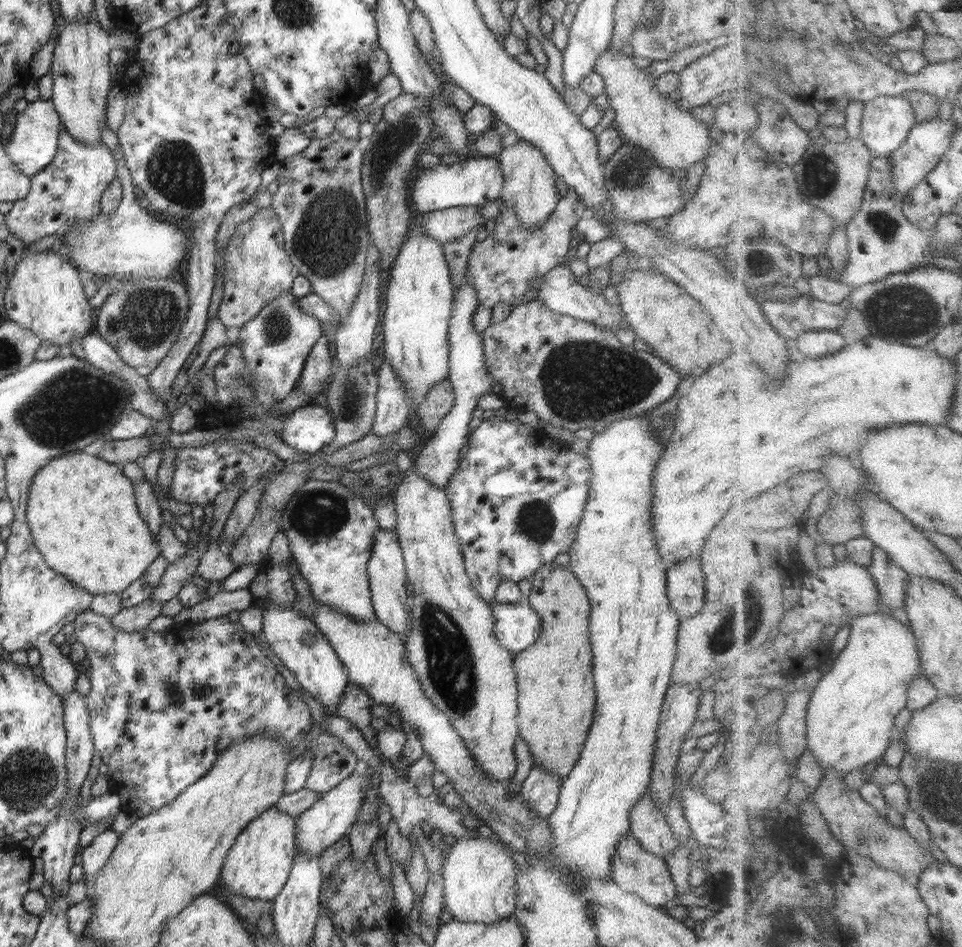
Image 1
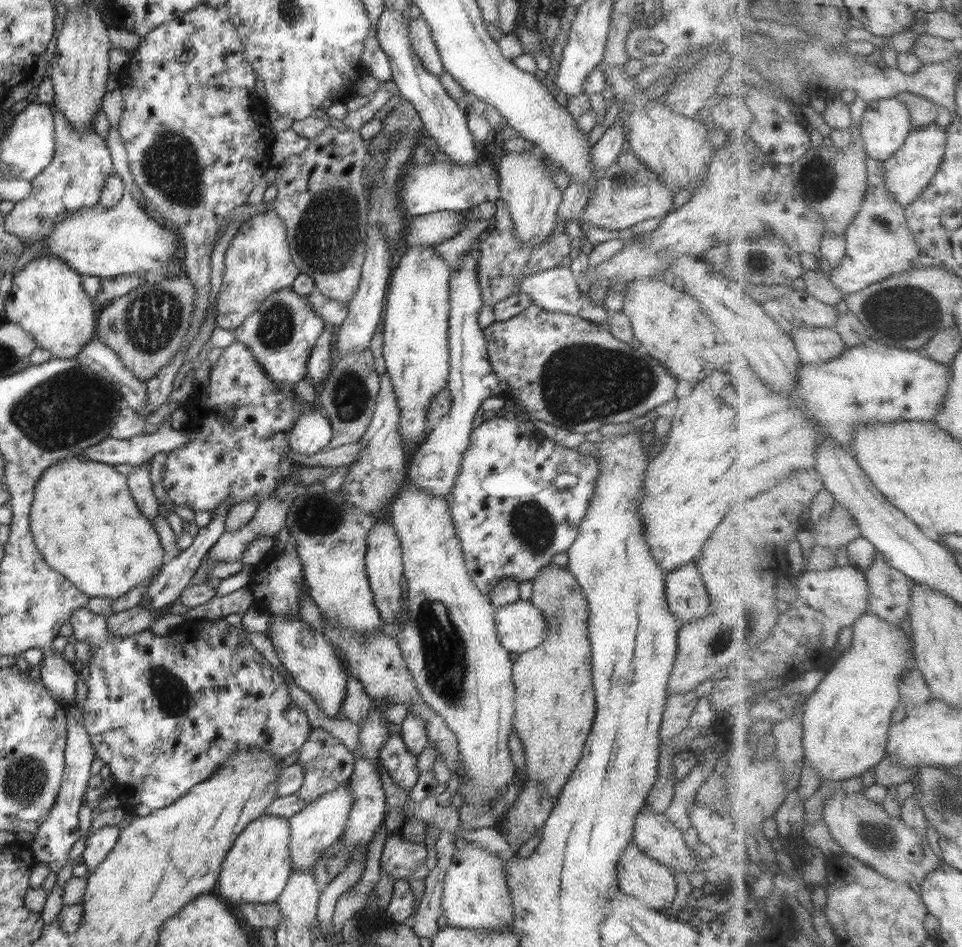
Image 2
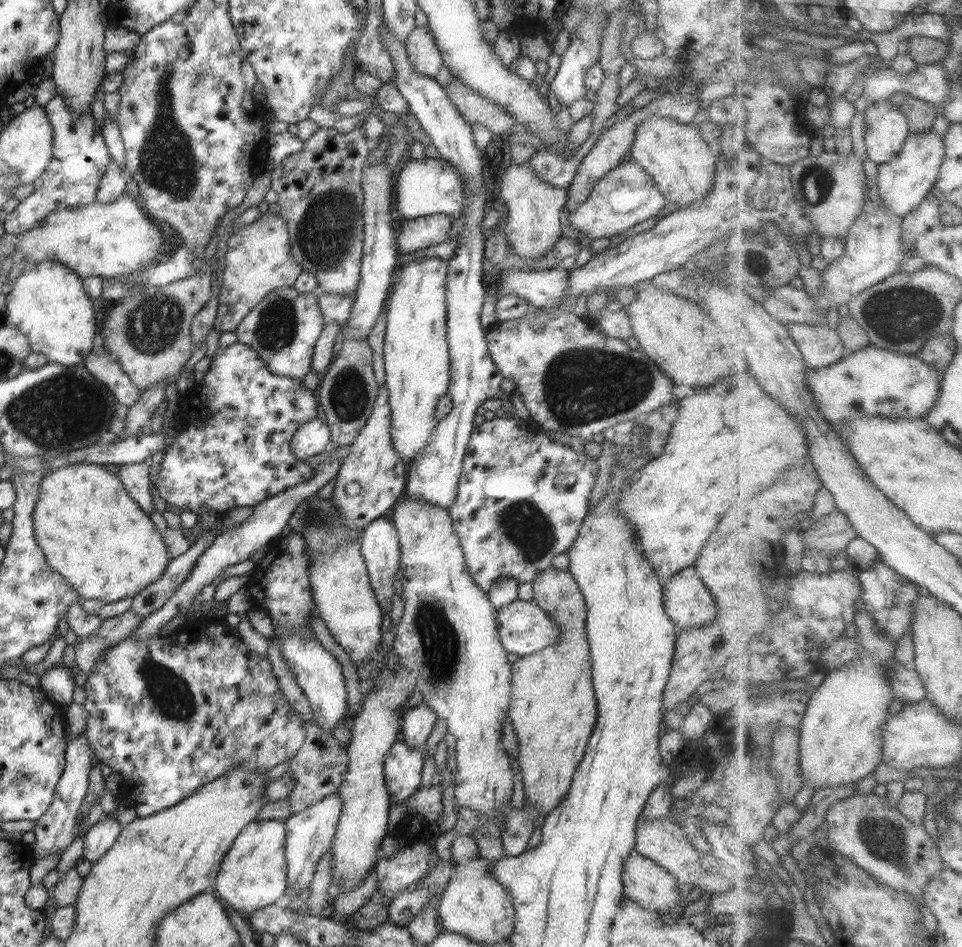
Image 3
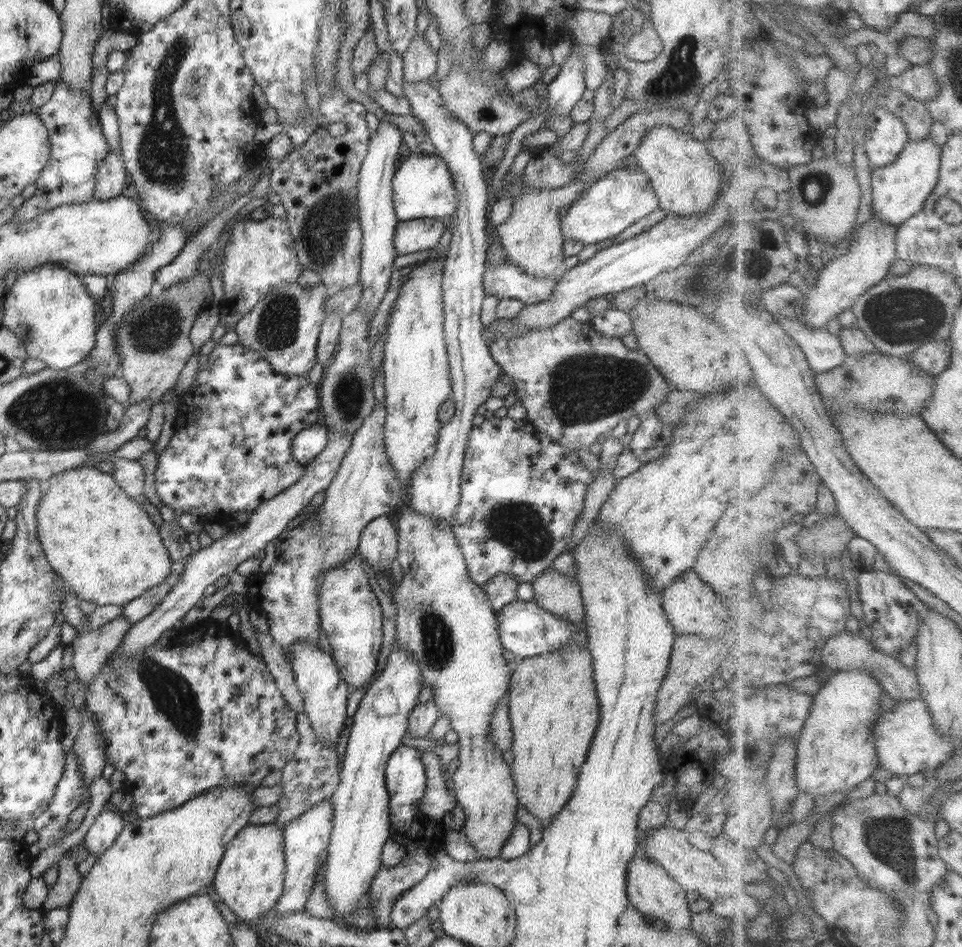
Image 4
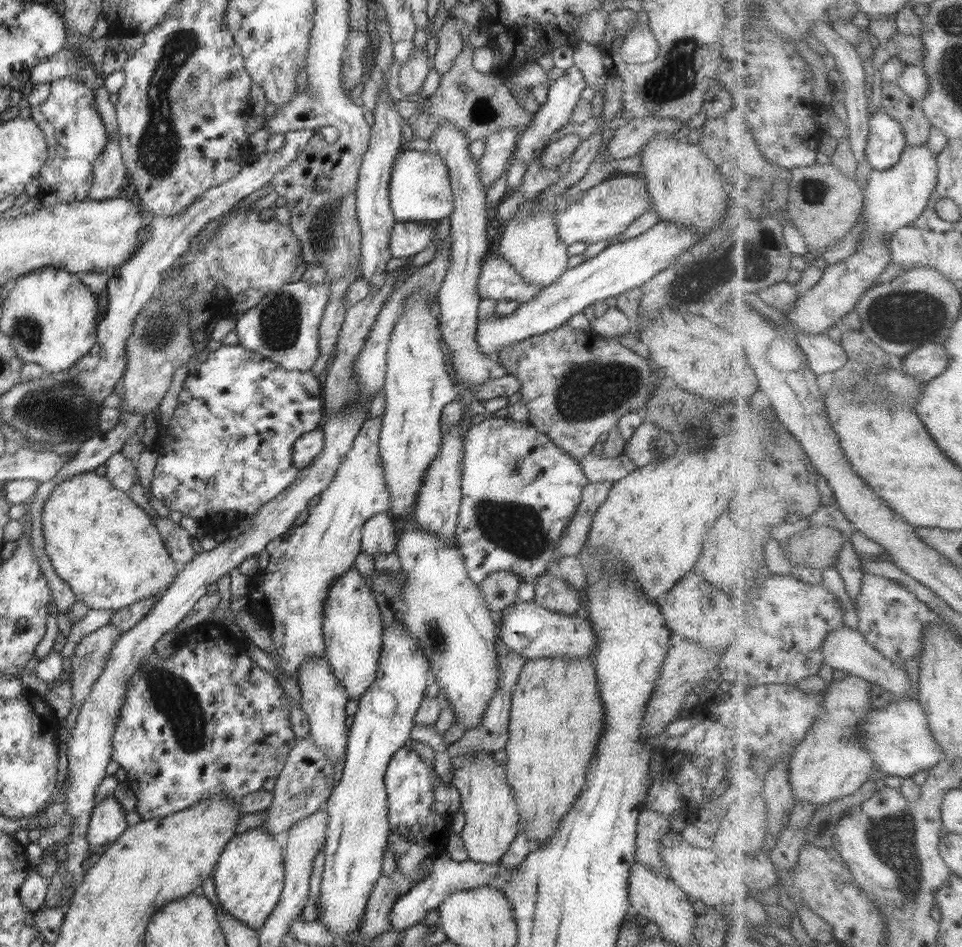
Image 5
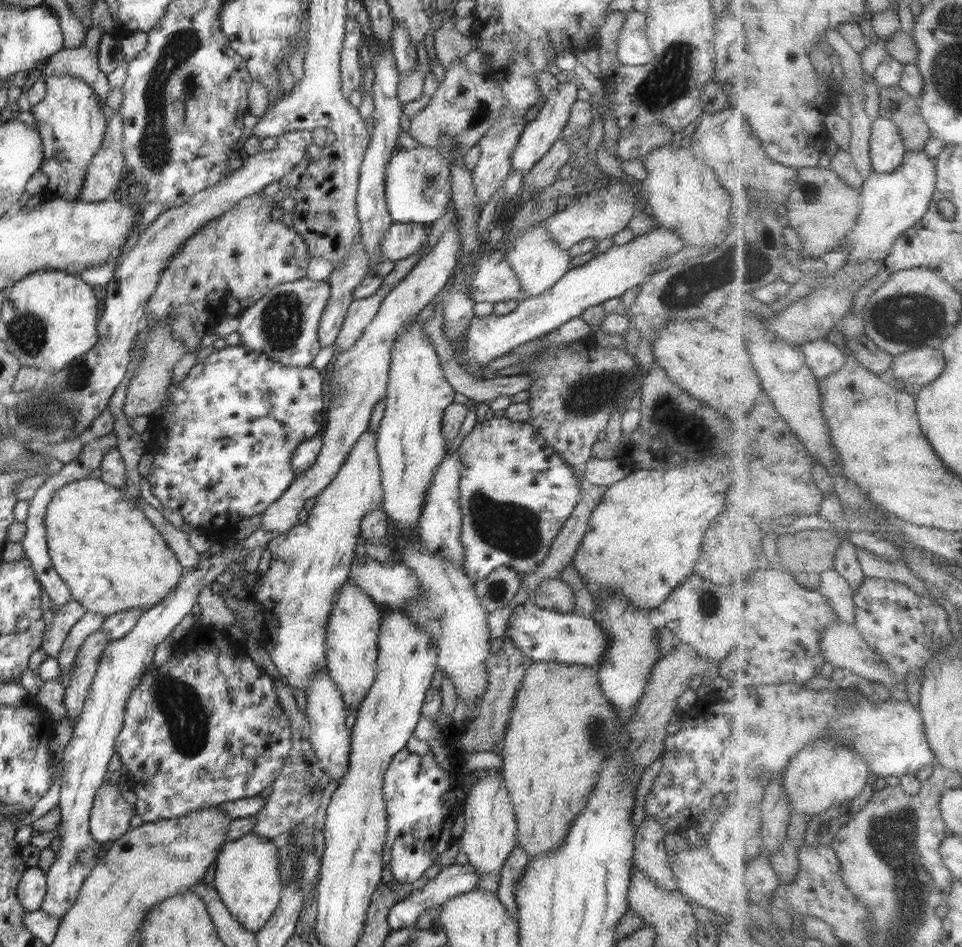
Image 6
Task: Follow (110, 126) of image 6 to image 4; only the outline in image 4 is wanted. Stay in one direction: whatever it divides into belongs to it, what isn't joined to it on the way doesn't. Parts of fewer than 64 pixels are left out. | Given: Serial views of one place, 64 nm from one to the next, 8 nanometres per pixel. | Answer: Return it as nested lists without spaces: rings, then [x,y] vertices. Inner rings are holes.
[[[108,151],[104,161],[100,162],[96,175],[94,199],[106,200],[122,195],[125,188],[126,172],[121,151]]]

